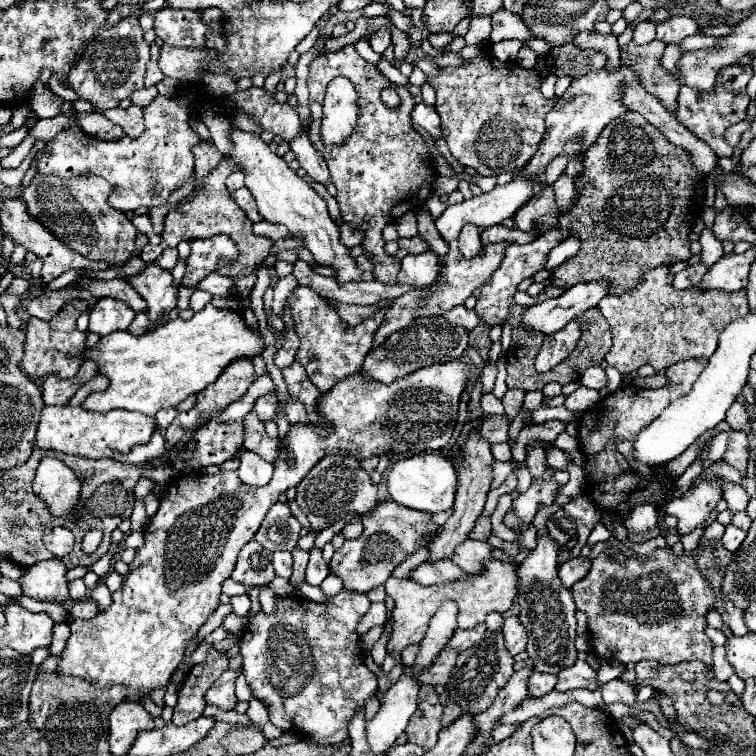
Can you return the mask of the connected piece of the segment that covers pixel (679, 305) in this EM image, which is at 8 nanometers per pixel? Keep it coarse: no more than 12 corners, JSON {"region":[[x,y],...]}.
{"region":[[668,266],[598,308],[620,374],[710,358],[746,290],[674,290]]}

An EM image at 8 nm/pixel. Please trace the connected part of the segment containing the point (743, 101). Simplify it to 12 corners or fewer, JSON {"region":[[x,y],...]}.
{"region":[[724,66],[708,92],[682,84],[676,118],[718,158],[744,120],[752,66]]}

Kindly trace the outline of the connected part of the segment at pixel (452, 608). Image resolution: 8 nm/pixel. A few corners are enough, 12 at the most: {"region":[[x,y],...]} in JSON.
{"region":[[444,600],[432,616],[412,670],[442,652],[456,630],[456,604]]}

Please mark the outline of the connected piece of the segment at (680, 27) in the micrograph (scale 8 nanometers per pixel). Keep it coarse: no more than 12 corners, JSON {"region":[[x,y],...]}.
{"region":[[672,16],[656,26],[656,38],[678,44],[700,30],[688,16]]}

